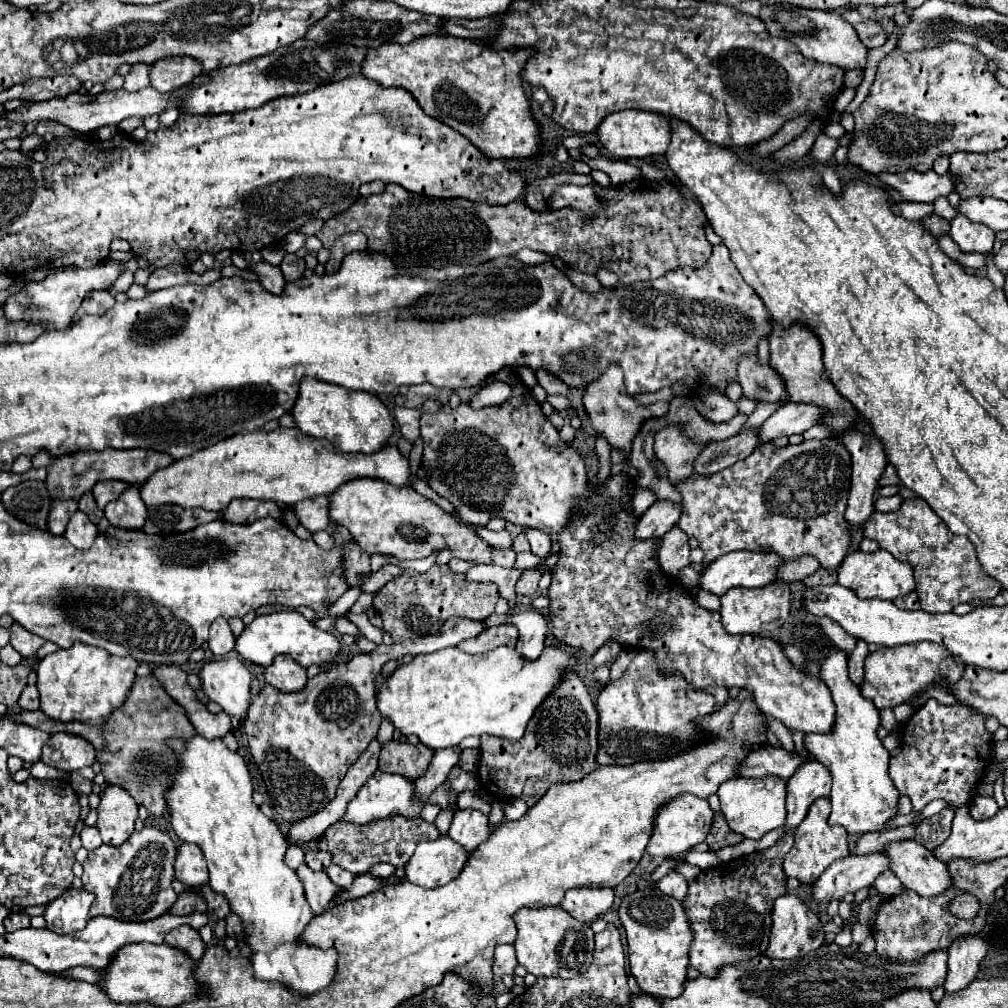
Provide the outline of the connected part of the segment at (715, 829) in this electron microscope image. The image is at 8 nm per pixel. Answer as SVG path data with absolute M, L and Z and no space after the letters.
M714 814L714 820L712 820L712 826L710 826L710 832L706 836L706 844L710 846L712 852L724 848L724 846L734 846L738 842L742 842L744 838L738 838L738 834L734 834L728 826L726 826L726 820L720 818L720 814Z

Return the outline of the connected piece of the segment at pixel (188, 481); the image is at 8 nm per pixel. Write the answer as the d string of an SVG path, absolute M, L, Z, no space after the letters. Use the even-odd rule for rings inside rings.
M276 428L272 432L254 430L230 436L206 450L198 450L186 458L174 460L170 466L156 470L142 486L140 496L148 508L160 504L176 504L186 510L204 508L222 512L234 498L254 498L254 500L272 500L276 504L292 506L294 502L314 498L320 494L332 494L338 486L352 478L380 478L394 486L412 486L410 484L410 468L408 458L404 458L396 446L384 446L374 454L346 454L338 452L338 448L330 446L324 438L312 438L300 432L298 428Z

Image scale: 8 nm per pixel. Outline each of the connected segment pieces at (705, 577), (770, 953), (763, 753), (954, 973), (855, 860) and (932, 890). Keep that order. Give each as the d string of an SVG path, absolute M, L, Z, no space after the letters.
M730 552L702 570L698 588L718 596L734 586L762 588L778 580L778 568L784 562L774 552Z
M784 894L774 902L772 910L772 932L770 932L770 942L766 948L768 958L780 958L780 960L790 960L790 958L800 958L824 944L824 930L818 920L818 916L808 910L808 906L798 900L796 896Z
M766 746L760 750L750 752L738 766L736 776L744 776L744 778L762 778L768 774L774 774L782 780L788 780L794 770L798 768L798 764L802 764L804 760L794 752L788 754L782 748L776 746Z
M960 936L950 944L948 978L944 988L948 994L966 988L978 974L978 966L988 952L988 944L980 936Z
M868 854L868 856L848 856L842 862L834 862L828 870L812 884L812 900L816 904L842 900L848 892L858 892L864 886L872 886L876 876L888 870L886 856Z
M914 840L890 842L884 854L890 860L890 870L900 878L904 888L920 896L936 896L950 886L946 864Z

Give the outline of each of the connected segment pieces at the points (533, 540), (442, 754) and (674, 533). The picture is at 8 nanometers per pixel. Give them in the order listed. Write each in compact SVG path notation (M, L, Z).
M524 528L524 534L526 534L526 538L528 538L530 546L532 546L532 552L534 552L536 556L546 558L546 556L550 554L552 540L550 540L550 536L548 536L546 532L542 532L542 530L534 530L534 528Z
M450 746L450 748L442 748L434 752L430 770L416 780L416 796L428 796L430 792L434 792L450 774L450 770L458 764L460 760L460 746Z
M670 528L662 536L662 546L658 552L660 566L668 576L678 576L678 572L690 564L690 546L688 546L688 536L678 528Z

